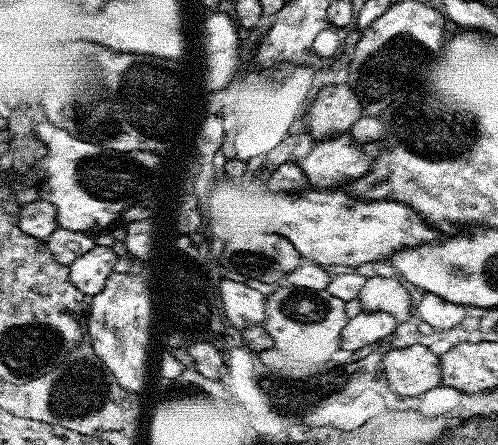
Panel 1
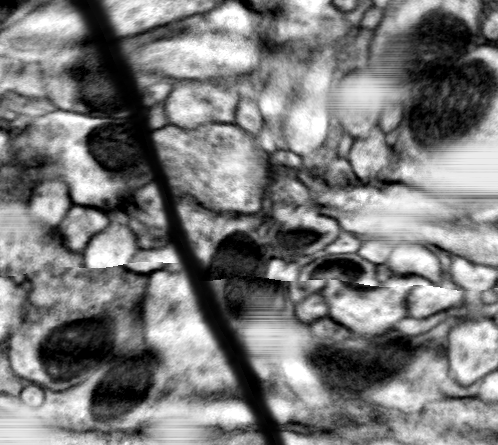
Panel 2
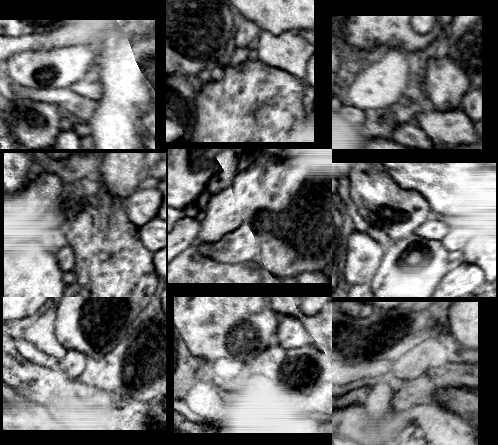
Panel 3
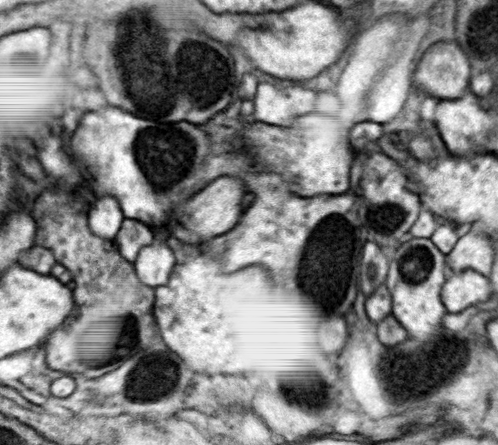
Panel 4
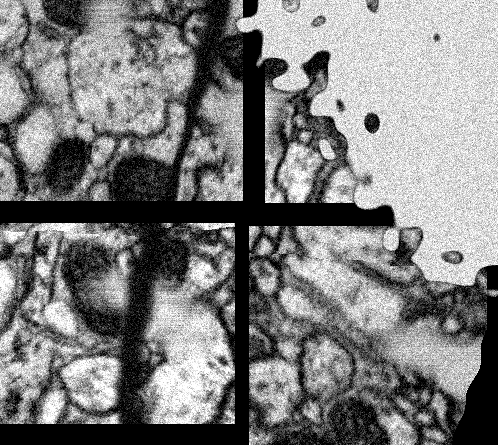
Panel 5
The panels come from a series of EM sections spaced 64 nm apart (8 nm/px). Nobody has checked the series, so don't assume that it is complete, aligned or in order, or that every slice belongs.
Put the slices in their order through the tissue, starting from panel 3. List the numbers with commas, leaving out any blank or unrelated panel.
3, 1, 2, 4, 5

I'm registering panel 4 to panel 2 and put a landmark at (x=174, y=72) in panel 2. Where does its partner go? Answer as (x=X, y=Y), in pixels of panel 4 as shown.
(x=258, y=65)

